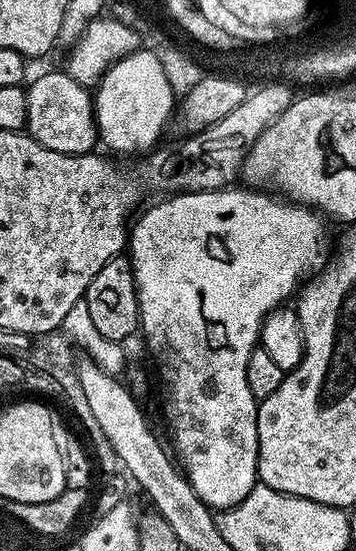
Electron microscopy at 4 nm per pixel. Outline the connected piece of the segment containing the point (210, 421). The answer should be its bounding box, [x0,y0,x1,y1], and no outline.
[127,188,331,512]

